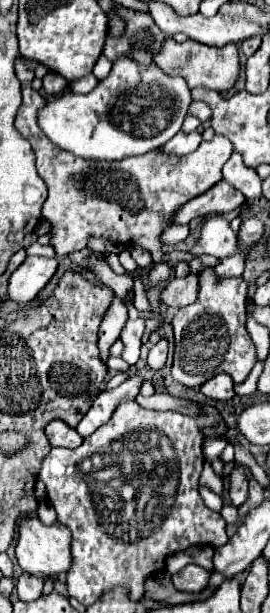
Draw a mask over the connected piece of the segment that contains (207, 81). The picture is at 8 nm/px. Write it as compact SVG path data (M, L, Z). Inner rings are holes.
M168 38L162 44L162 52L154 56L154 64L162 68L168 76L184 78L190 90L200 86L216 92L228 92L240 76L240 58L238 58L238 48L234 44L226 44L224 48L212 48L194 40L186 40L184 44L178 44L172 38Z

